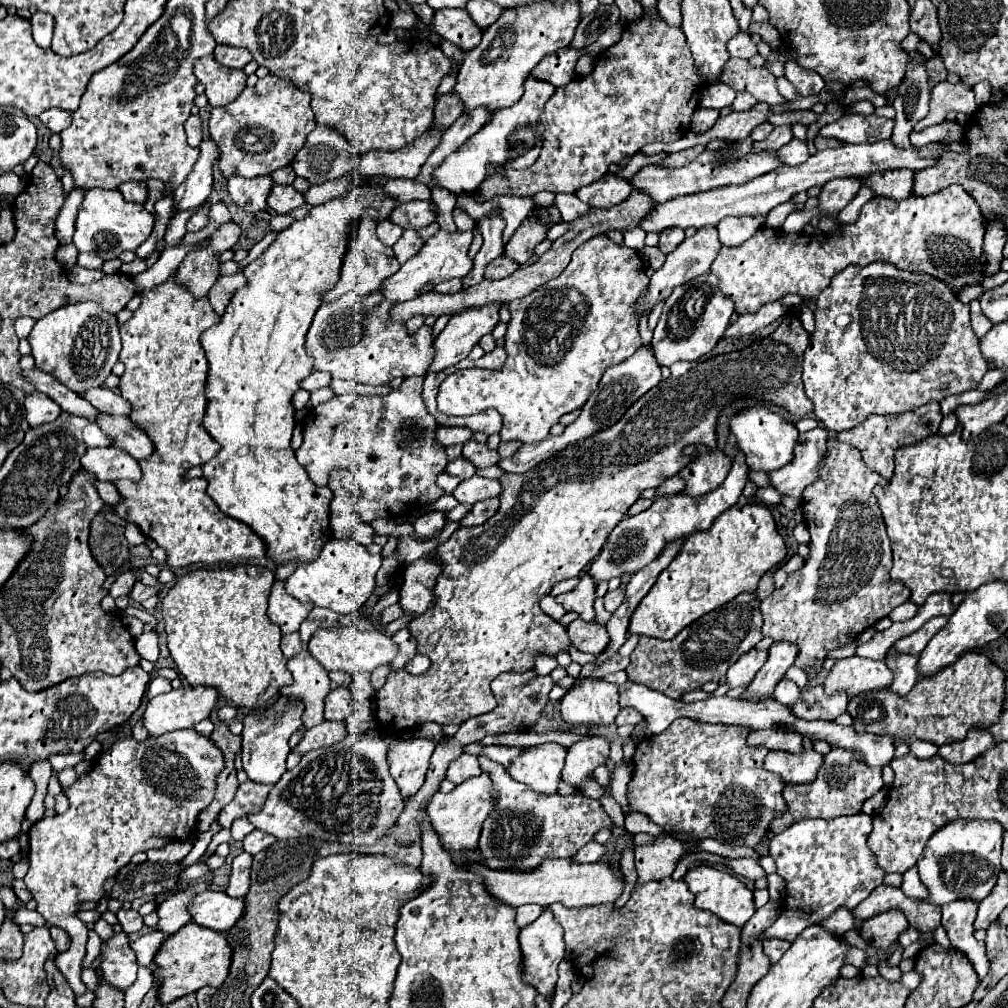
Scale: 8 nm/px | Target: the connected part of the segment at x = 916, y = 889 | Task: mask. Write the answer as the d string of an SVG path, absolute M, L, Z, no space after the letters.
M913 866L902 875L903 882L901 890L907 897L914 897L919 900L928 897L925 886L919 878L917 866Z

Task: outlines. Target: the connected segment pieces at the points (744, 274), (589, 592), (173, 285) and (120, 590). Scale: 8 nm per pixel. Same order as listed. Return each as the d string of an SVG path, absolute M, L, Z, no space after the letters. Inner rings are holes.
M949 185L949 187L945 187L945 189L941 189L941 191L933 193L933 195L927 195L927 197L915 197L915 195L911 195L911 197L907 197L907 199L903 199L903 201L891 201L891 199L873 197L871 201L867 201L867 203L863 205L861 215L859 215L859 221L853 223L853 225L841 227L841 233L839 233L837 237L825 235L825 233L821 233L821 235L817 237L817 235L805 235L805 233L785 233L785 231L781 231L781 229L761 229L761 231L757 231L757 235L753 235L753 239L747 239L741 247L721 247L721 251L717 253L717 259L715 259L713 265L711 265L711 273L717 275L721 291L735 303L735 311L737 311L737 313L753 313L753 311L759 311L761 305L765 305L765 303L769 303L769 301L777 301L777 299L779 299L781 295L785 295L785 293L797 293L797 295L801 295L801 297L813 297L813 299L815 299L815 297L829 285L831 277L833 277L837 271L845 269L847 265L861 265L861 267L865 267L865 265L869 265L869 263L873 263L873 261L889 261L889 263L893 263L893 265L897 265L899 269L905 269L905 271L913 271L913 273L917 271L917 273L933 275L933 277L945 281L953 291L959 291L961 287L971 285L971 283L979 283L979 281L983 279L983 275L981 275L981 267L983 267L983 249L981 249L981 247L983 247L983 233L985 233L985 225L983 225L983 215L981 215L981 211L979 211L977 203L969 197L969 193L967 193L961 185Z
M587 573L581 575L581 581L573 591L555 597L555 601L561 603L565 611L577 613L583 621L595 621L595 581Z
M175 275L143 291L141 297L141 307L119 331L123 343L119 361L125 365L119 389L133 405L131 421L139 423L153 439L155 453L147 461L141 461L141 481L115 483L123 495L123 501L115 509L167 551L169 567L187 567L193 563L225 563L231 567L253 559L269 561L265 541L249 525L219 511L207 495L207 479L183 479L187 469L207 463L221 451L219 443L203 427L205 407L209 405L205 399L209 363L199 341L205 329L219 323L219 315L213 311L209 297L195 299L191 291L185 291L175 281Z
M131 569L121 571L121 573L117 575L117 579L115 579L115 583L111 585L109 595L115 597L115 599L121 597L121 595L129 595L131 589L133 589L133 585L135 585L135 581L137 581L137 577L135 577L135 573L133 573Z

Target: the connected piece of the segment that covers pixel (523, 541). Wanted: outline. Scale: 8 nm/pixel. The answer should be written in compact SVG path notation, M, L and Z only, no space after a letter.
M789 313L773 335L761 343L751 343L741 351L721 353L695 363L683 377L663 379L637 399L621 421L607 431L599 431L591 439L567 447L527 473L503 475L499 479L503 491L499 495L501 505L497 513L483 525L455 531L445 543L431 551L433 557L445 563L445 571L433 587L433 607L409 623L409 631L417 639L417 653L427 655L431 667L421 675L389 673L387 683L377 693L375 717L385 727L381 731L385 733L387 727L407 731L419 727L423 721L461 725L465 719L489 713L497 707L497 699L491 691L491 681L497 675L505 671L529 671L535 667L535 659L541 653L557 657L561 651L569 651L571 643L565 627L543 613L539 601L551 593L557 583L577 577L595 559L613 527L625 517L643 489L659 487L693 461L695 455L685 455L685 447L703 445L707 451L717 449L717 421L725 405L731 405L735 399L755 399L783 407L793 417L811 415L813 403L809 403L801 383L801 355L807 345L809 333L803 329L797 313Z

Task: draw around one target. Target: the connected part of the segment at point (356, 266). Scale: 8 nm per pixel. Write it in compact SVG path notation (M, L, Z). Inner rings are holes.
M365 209L361 219L357 221L357 227L353 231L353 237L351 237L351 245L343 257L343 265L341 265L341 275L339 275L339 281L333 289L325 289L321 293L321 301L323 303L331 303L331 301L337 301L337 297L349 293L349 291L355 291L357 295L369 295L373 291L379 289L381 281L391 277L401 265L399 261L395 259L393 255L393 249L383 245L377 235L375 235L375 227L379 223L379 211L377 209Z

